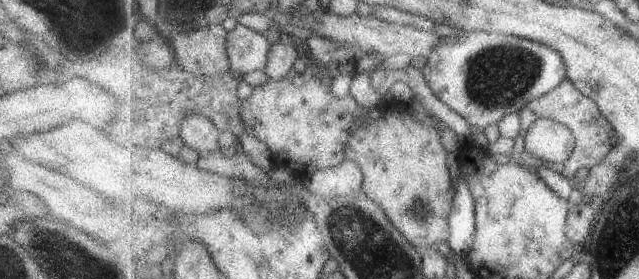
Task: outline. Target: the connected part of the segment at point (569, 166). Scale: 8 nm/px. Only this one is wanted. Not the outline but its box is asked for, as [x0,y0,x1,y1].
[510,80,619,181]

